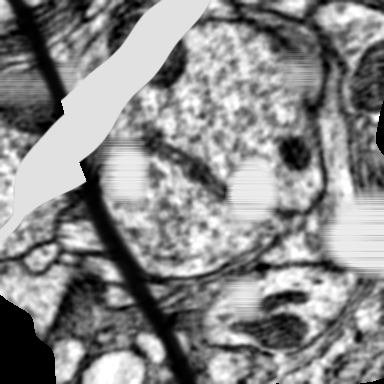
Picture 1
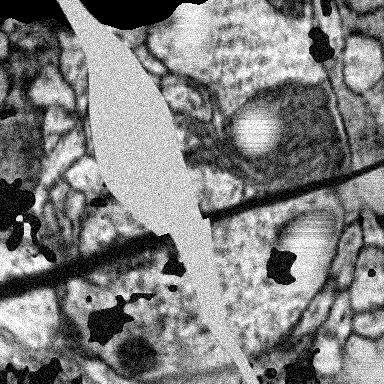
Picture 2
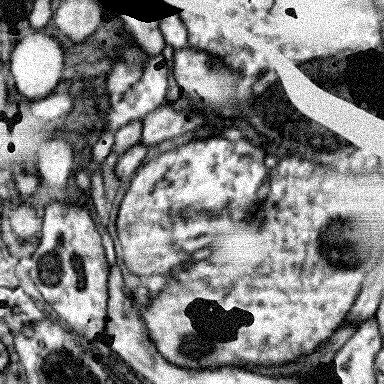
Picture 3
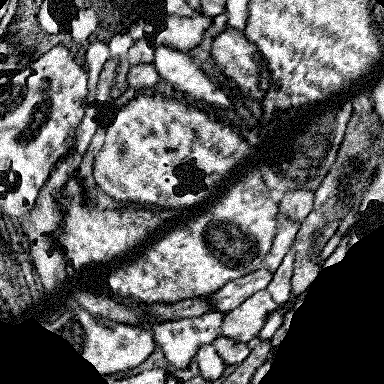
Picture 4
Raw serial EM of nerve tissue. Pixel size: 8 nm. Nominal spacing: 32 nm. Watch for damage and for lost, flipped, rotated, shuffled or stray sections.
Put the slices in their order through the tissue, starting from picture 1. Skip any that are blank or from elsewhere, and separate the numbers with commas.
1, 3, 4, 2

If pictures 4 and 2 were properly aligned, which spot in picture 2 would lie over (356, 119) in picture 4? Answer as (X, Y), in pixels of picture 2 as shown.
(343, 100)

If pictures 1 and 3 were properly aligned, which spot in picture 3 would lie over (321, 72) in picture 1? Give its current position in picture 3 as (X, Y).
(271, 375)

